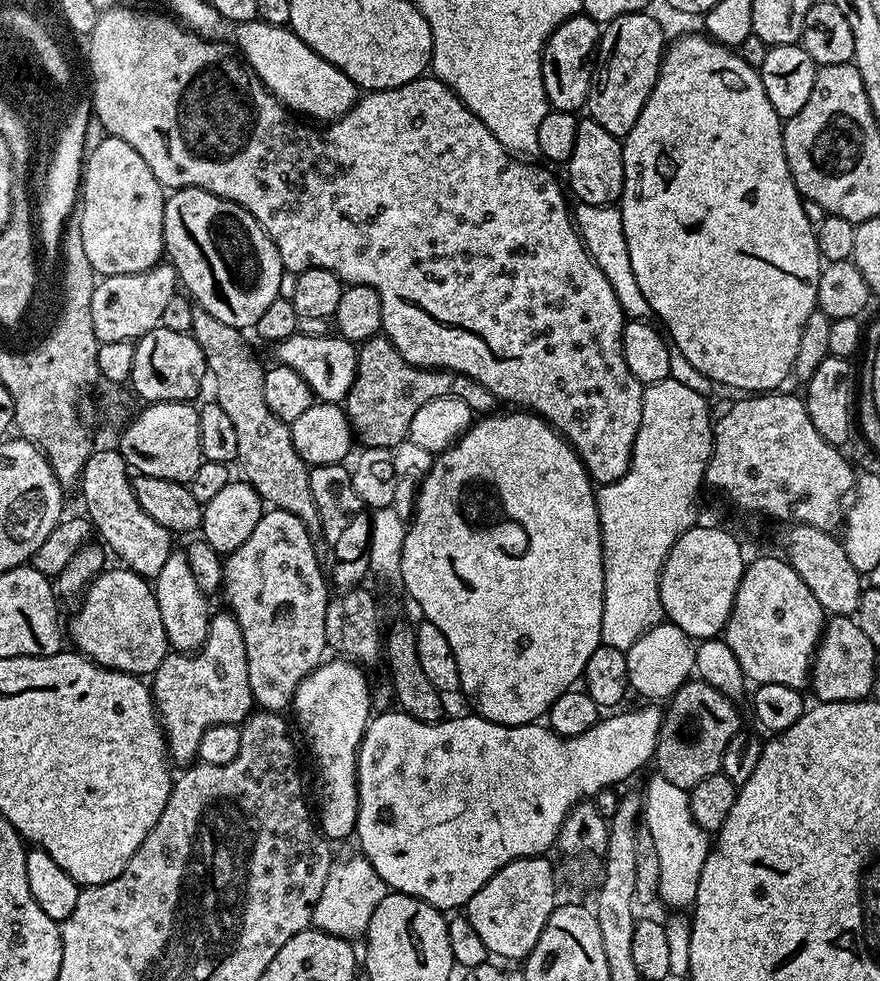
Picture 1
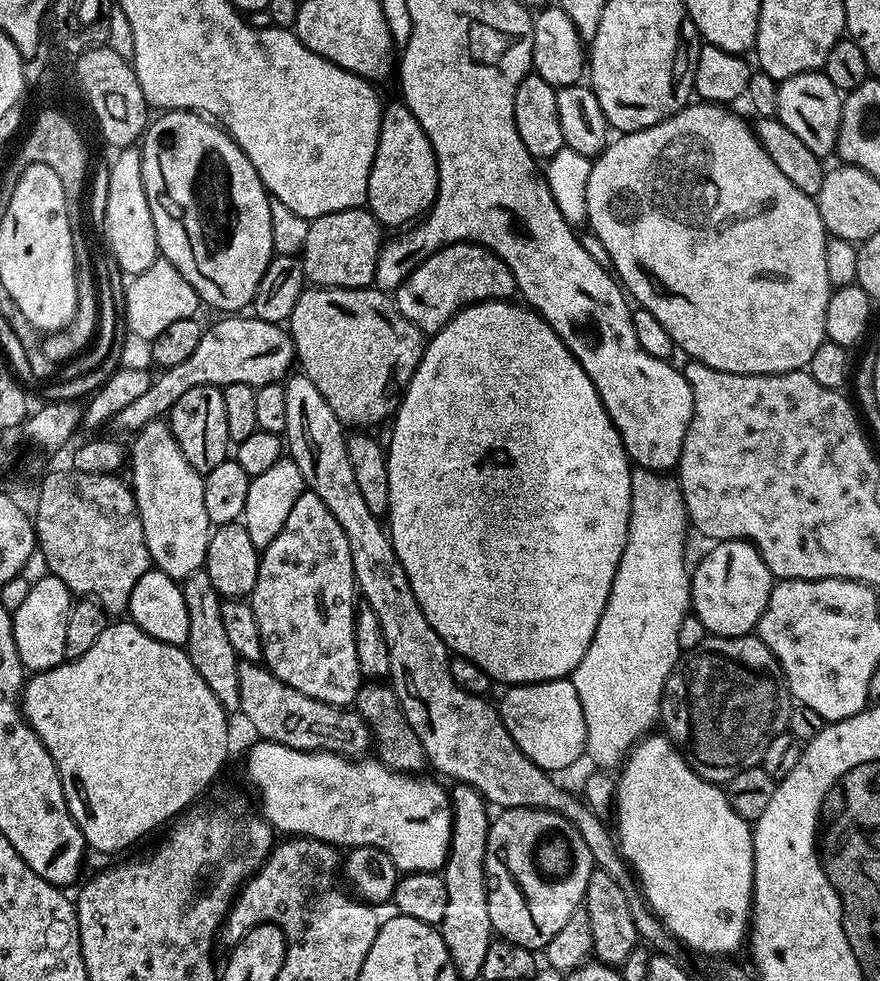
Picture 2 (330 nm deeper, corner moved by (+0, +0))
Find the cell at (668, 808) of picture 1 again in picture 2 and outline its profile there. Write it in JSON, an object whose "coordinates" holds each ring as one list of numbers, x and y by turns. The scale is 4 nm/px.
{"coordinates":[[636,468,632,474,632,501,630,502,630,522,628,523,628,537,626,550,622,550,622,558,618,562,618,570,614,574,614,586,610,586,606,608,602,610,602,618,598,618,598,630,594,630,594,638,582,654,582,662,572,671,571,681,574,690,578,690,578,702,582,702,582,714,586,714,586,749,587,759,592,759,597,769,616,770,623,765,627,755,634,745,639,744,645,736,657,727,660,718,660,699,664,693,666,682,682,656,682,649,678,642,678,626,682,626,685,616,689,615,692,603,692,581,689,565,684,565,684,535,690,532,688,512,684,508,684,499,680,493,680,485,671,475,651,472,648,468]]}

